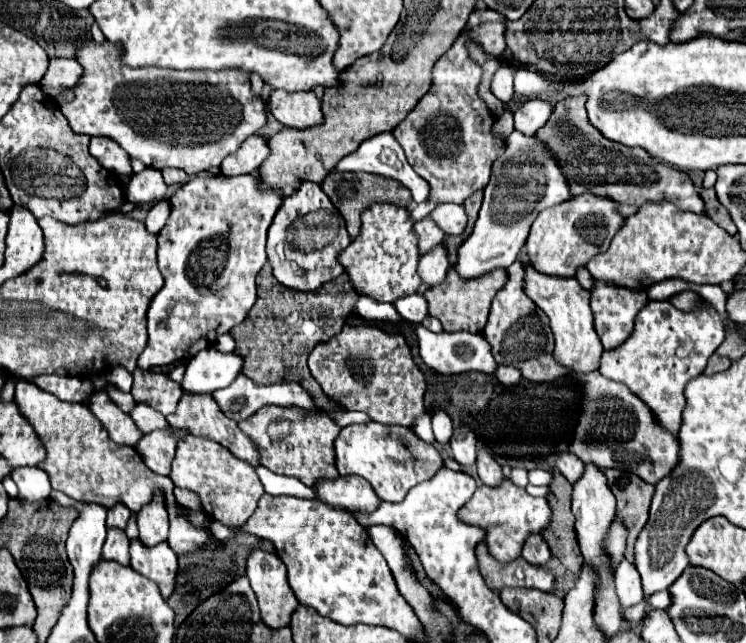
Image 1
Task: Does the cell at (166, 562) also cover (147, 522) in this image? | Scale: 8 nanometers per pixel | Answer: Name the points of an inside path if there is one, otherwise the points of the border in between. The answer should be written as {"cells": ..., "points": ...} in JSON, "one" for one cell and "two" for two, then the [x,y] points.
{"cells":"two","points":[[138,539],[142,544],[144,544],[144,546],[147,547],[154,547],[158,544],[161,544],[162,542],[167,541]]}

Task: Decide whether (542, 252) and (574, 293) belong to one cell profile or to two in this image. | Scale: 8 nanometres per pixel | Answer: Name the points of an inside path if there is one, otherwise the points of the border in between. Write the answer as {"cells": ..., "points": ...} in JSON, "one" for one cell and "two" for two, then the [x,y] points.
{"cells":"two","points":[[523,257],[528,259],[537,271],[544,274],[559,276],[565,279],[576,277]]}

